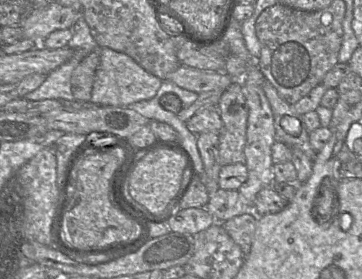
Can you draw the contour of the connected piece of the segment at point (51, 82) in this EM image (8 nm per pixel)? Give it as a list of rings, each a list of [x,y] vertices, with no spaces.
[[[77,51],[69,61],[50,72],[45,81],[34,91],[28,93],[24,99],[40,101],[46,99],[75,100],[72,87],[71,75],[79,62],[92,51]]]

